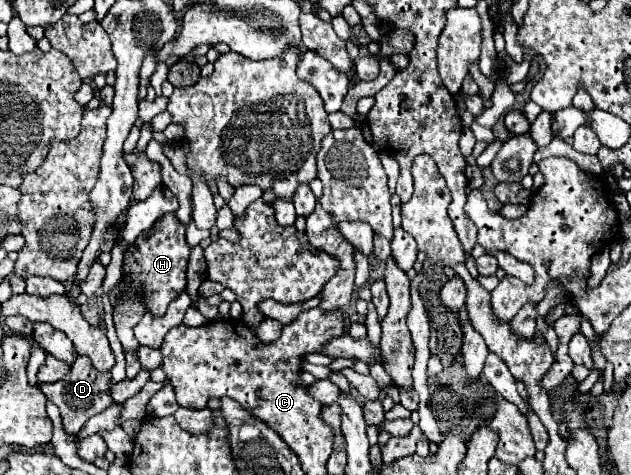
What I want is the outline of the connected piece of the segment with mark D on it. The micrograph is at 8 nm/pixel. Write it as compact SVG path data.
M76 356L76 360L72 362L72 370L62 380L58 380L54 384L38 384L38 388L42 390L42 394L48 400L52 400L60 408L64 432L74 436L74 434L78 434L78 430L82 428L82 424L90 416L106 410L112 404L112 398L108 396L108 382L110 382L110 378L112 378L110 374L96 372L92 368L88 356Z

